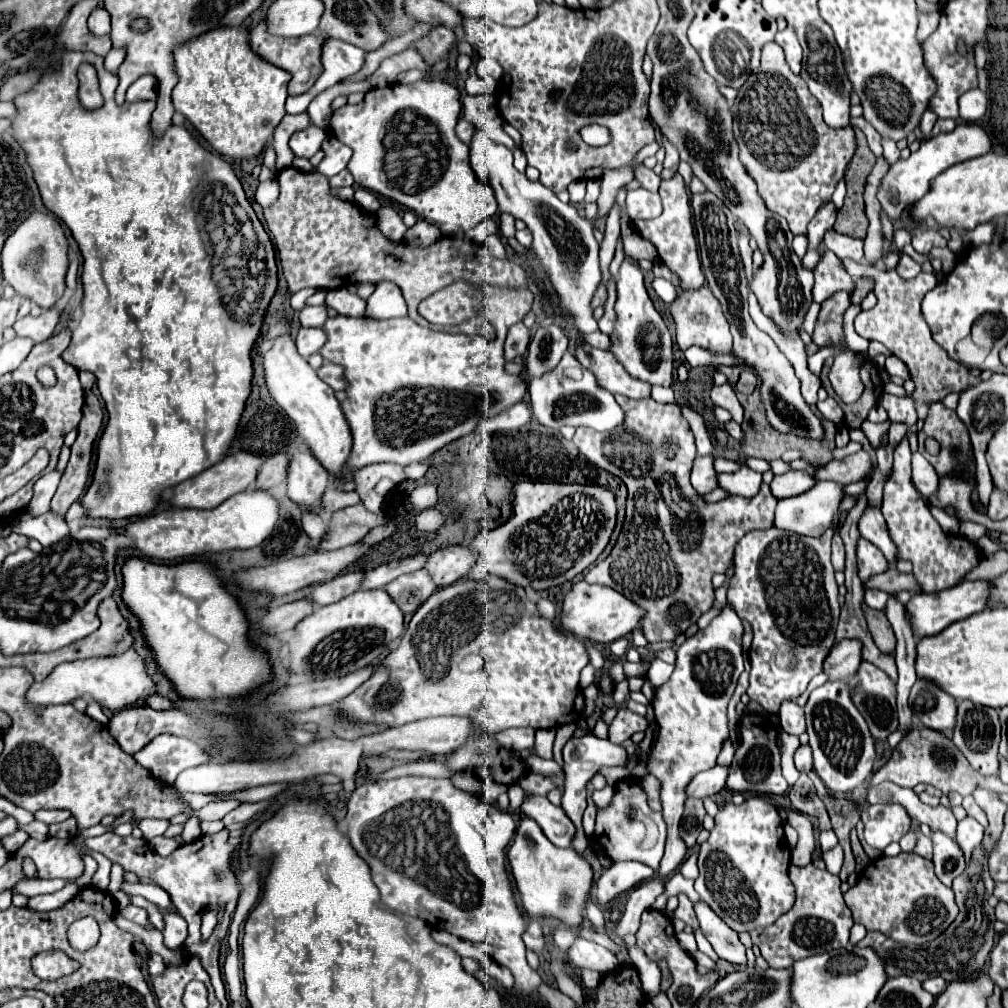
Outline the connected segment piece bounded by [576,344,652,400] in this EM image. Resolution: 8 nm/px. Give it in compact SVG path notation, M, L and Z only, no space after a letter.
M580 344L576 348L576 358L584 368L588 368L598 378L598 384L608 392L624 394L634 400L650 398L652 386L648 382L632 378L610 352L592 348L588 344Z

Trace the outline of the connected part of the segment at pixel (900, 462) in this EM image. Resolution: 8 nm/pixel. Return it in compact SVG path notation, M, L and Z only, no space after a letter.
M904 438L894 452L892 472L884 482L884 496L882 496L882 514L888 524L888 534L898 548L900 560L910 560L914 570L914 578L918 582L920 592L938 592L944 588L952 588L964 580L964 576L978 566L980 550L968 538L956 534L942 532L940 524L932 518L928 510L928 502L920 496L914 488L910 478L910 446Z

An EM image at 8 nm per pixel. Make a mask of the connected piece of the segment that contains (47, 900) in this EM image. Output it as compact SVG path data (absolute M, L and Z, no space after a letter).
M68 884L66 888L52 892L52 894L40 894L28 900L28 908L32 910L42 910L42 912L50 912L56 910L58 906L64 906L70 898L74 898L74 894L78 894L78 888L74 884Z

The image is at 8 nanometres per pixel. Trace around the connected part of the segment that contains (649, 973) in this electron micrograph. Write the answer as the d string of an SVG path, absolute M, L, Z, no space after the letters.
M628 946L628 952L634 960L634 968L640 976L642 982L642 990L646 994L646 998L654 998L660 992L660 968L654 960L650 960L638 946Z

